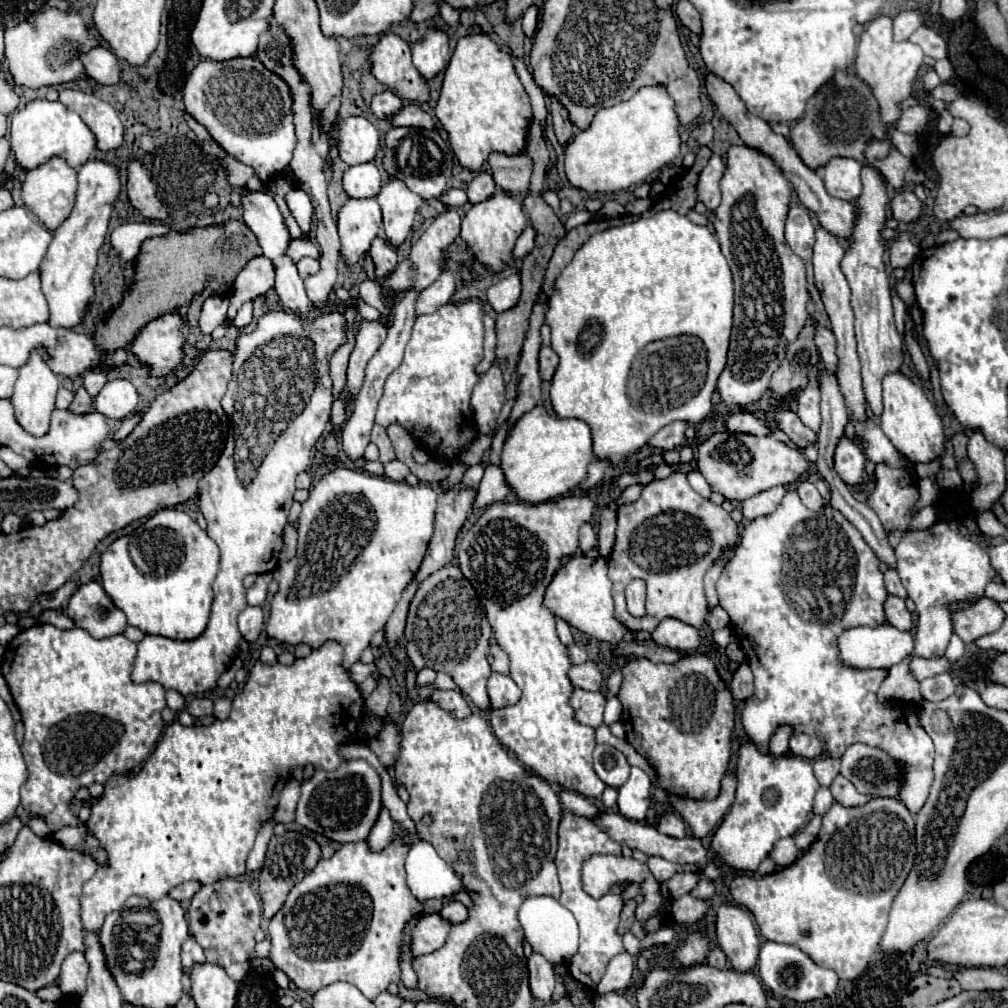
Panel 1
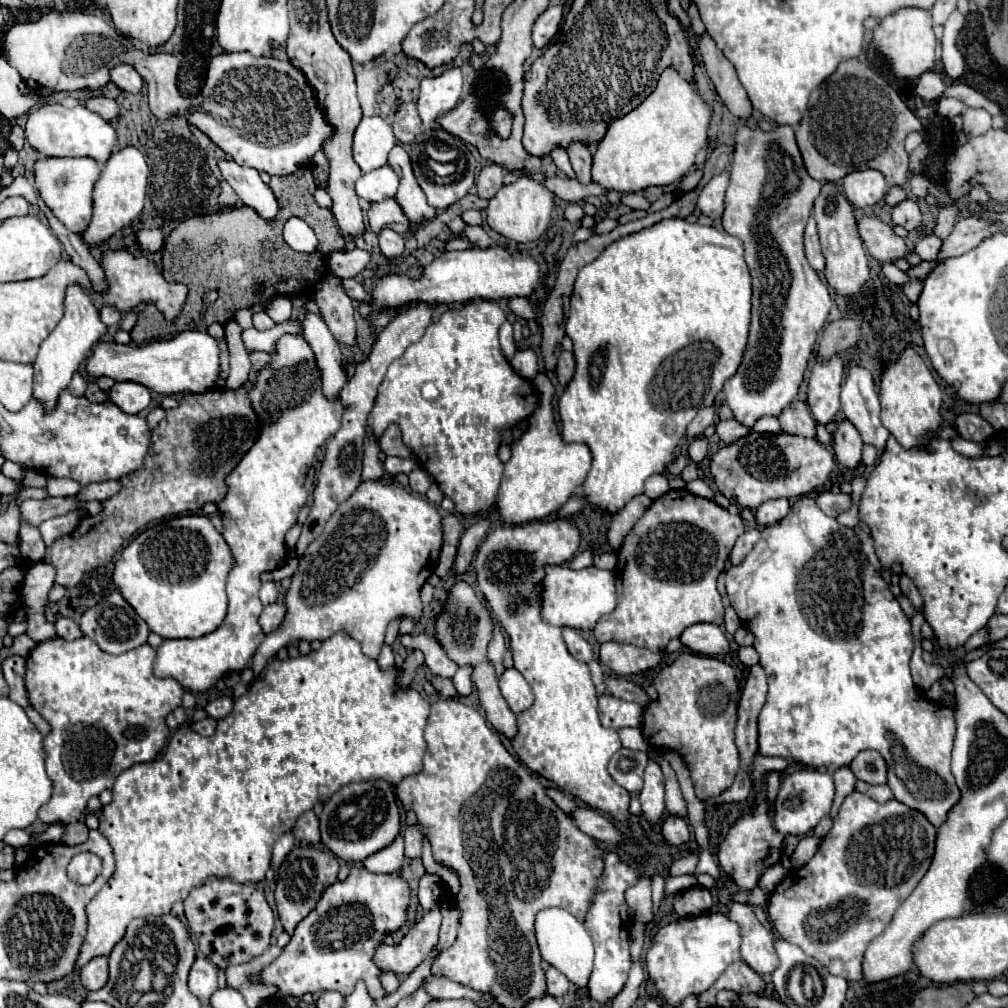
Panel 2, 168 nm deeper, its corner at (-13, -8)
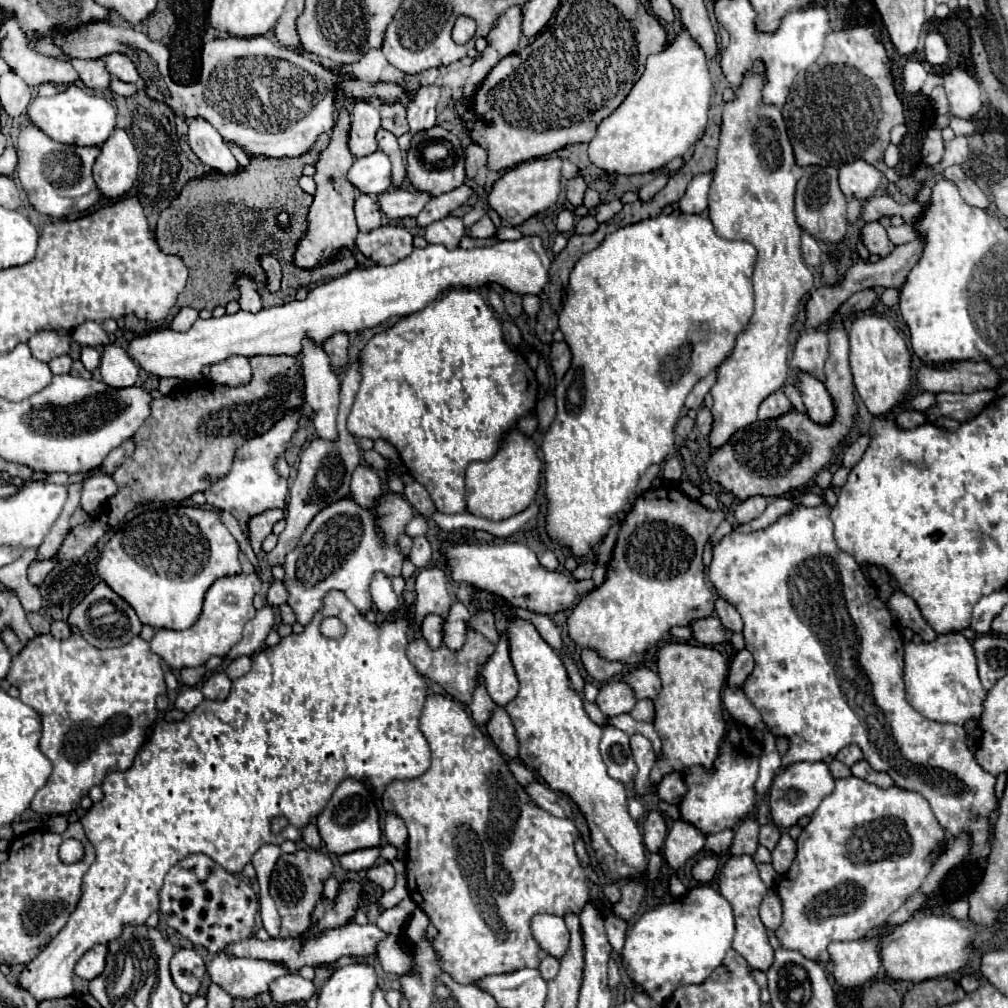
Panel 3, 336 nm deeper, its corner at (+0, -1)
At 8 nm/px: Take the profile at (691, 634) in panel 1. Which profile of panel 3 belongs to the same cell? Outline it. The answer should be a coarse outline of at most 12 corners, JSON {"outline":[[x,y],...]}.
{"outline":[[717,616],[691,622],[695,640],[715,646],[725,640]]}

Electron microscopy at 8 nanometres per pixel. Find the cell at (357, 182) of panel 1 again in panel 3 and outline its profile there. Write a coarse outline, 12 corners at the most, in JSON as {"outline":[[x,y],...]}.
{"outline":[[381,150],[357,158],[347,174],[365,194],[391,186],[391,162]]}

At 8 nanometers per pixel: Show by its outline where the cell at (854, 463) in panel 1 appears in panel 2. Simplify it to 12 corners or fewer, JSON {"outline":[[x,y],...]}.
{"outline":[[848,419],[834,421],[834,455],[840,465],[862,463],[862,439]]}

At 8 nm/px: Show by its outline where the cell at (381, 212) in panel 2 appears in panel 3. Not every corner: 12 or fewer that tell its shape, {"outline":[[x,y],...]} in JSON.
{"outline":[[389,188],[379,208],[389,220],[417,216],[433,196]]}

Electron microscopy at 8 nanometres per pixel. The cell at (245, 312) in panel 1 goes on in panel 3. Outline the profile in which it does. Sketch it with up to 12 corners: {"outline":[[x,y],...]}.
{"outline":[[239,274],[235,286],[241,288],[241,310],[259,312],[263,308],[257,282]]}

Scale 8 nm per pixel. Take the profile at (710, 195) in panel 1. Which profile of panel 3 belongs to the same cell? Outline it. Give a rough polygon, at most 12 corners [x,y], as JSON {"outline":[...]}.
{"outline":[[711,174],[689,182],[679,200],[683,214],[701,214],[707,208]]}

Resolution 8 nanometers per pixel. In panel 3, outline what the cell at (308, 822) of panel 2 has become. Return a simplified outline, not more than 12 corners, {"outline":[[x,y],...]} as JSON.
{"outline":[[315,824],[303,830],[303,842],[319,850],[323,840]]}

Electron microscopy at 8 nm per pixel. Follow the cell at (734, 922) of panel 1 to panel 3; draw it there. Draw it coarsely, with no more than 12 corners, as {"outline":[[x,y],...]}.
{"outline":[[731,856],[719,892],[735,914],[733,948],[767,972],[773,948],[759,918],[767,894],[751,856]]}

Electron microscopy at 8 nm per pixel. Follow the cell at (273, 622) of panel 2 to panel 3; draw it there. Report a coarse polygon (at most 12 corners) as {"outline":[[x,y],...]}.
{"outline":[[275,580],[267,592],[273,606],[287,600],[287,590],[281,580]]}

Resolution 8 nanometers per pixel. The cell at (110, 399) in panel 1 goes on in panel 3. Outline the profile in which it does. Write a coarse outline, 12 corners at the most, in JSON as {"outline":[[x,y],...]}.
{"outline":[[109,344],[99,372],[113,388],[135,386],[139,366],[125,348]]}

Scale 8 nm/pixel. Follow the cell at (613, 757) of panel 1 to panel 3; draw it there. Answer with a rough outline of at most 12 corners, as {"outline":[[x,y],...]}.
{"outline":[[605,726],[601,756],[609,776],[627,784],[637,766],[629,736]]}

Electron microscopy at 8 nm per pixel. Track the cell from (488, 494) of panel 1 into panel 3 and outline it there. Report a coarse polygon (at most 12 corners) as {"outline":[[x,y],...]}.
{"outline":[[421,568],[415,576],[415,624],[447,616],[447,572]]}

